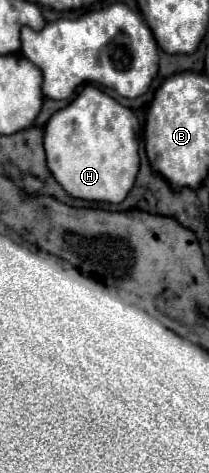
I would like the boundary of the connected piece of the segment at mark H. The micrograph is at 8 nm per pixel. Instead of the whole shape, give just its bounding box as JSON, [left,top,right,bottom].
[43,86,139,204]

